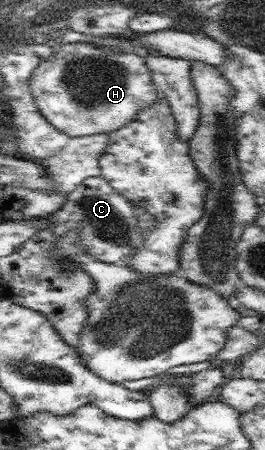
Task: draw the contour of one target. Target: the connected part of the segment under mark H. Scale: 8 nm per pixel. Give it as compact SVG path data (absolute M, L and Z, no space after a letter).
M95 42L63 44L59 52L42 62L33 71L29 88L33 92L41 114L53 123L53 126L72 137L110 133L120 129L160 95L153 84L151 71L142 55L132 52L105 52Z

